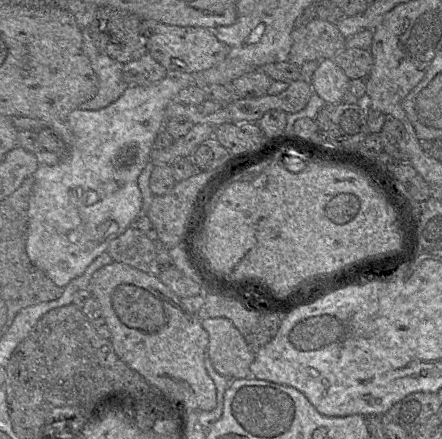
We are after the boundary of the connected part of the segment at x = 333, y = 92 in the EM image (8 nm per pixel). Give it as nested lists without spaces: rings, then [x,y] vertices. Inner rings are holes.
[[[325,59],[319,62],[313,75],[312,88],[326,104],[336,104],[343,102],[349,82],[350,79],[333,59]]]

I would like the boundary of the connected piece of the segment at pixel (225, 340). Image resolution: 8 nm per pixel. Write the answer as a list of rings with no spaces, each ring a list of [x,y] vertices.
[[[217,317],[201,320],[201,325],[209,335],[208,355],[215,370],[230,381],[253,377],[250,365],[255,359],[255,351],[233,323]]]

